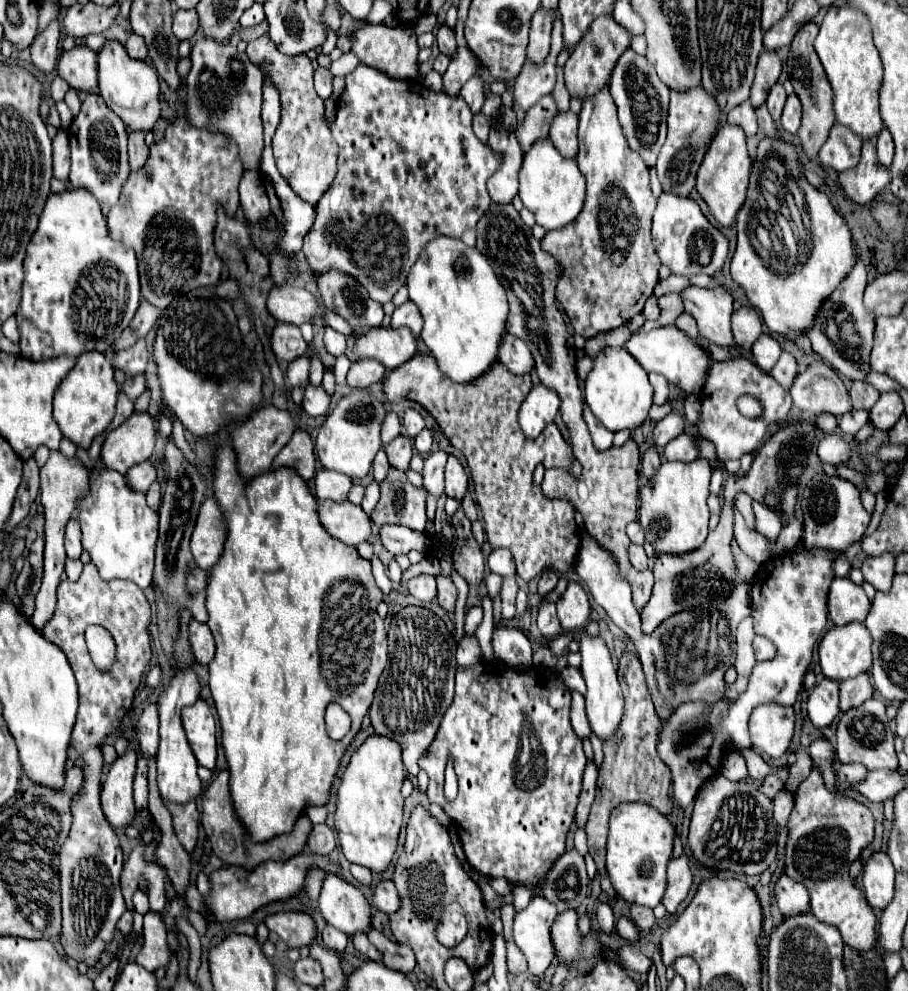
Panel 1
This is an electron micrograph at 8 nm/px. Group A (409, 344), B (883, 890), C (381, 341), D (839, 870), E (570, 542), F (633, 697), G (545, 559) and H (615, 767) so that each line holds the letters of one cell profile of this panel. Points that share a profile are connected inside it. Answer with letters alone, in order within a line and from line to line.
A C
B
D
E G
F H

